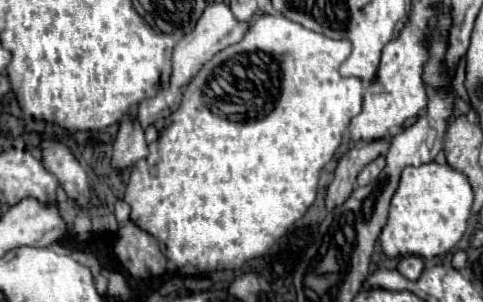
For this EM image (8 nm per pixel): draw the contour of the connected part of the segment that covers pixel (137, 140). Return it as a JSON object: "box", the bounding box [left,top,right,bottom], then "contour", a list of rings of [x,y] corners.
{"box":[111,119,147,171],"contour":[[[127,119],[121,123],[119,133],[113,141],[113,157],[111,157],[111,167],[115,167],[117,171],[129,169],[133,167],[139,159],[147,157],[147,143],[145,143],[145,135],[139,123],[135,123],[133,119]]]}

